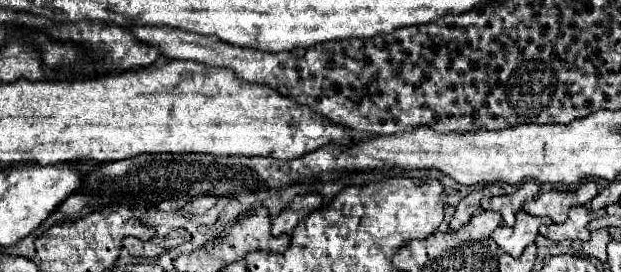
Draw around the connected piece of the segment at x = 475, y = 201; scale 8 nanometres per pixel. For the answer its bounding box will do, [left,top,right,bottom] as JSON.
[450,190,486,230]

